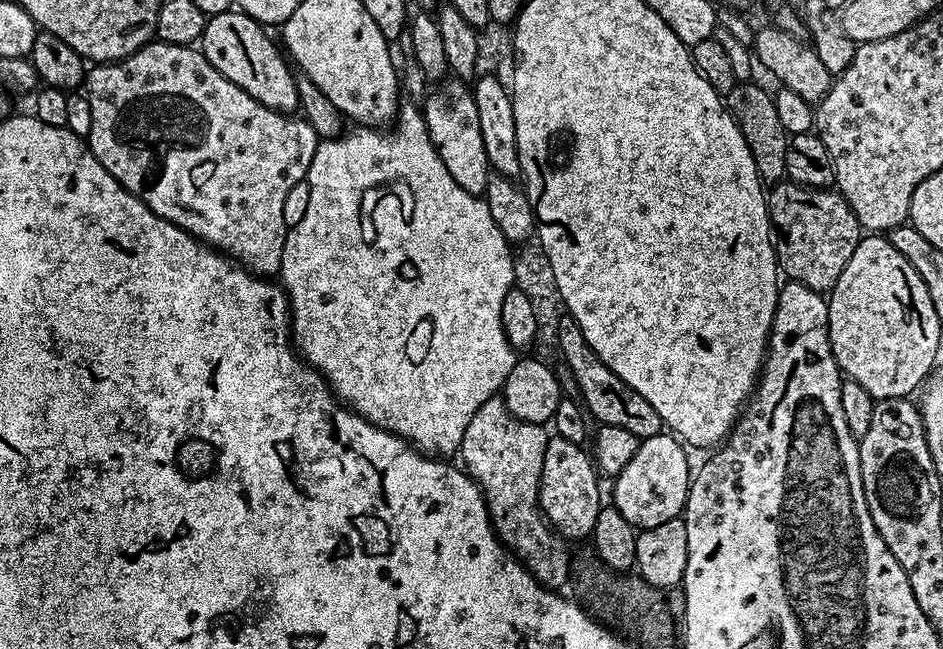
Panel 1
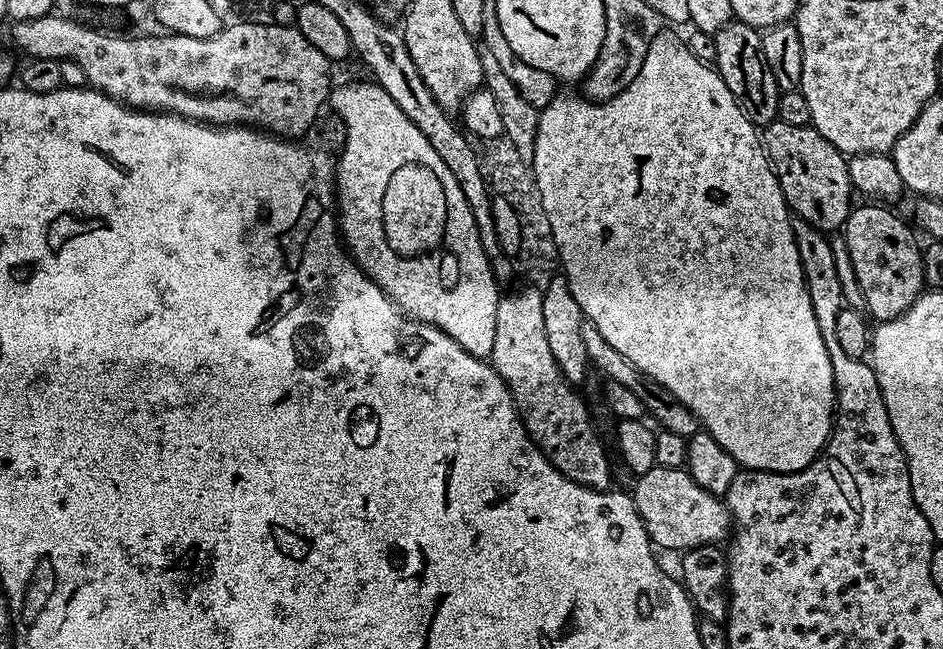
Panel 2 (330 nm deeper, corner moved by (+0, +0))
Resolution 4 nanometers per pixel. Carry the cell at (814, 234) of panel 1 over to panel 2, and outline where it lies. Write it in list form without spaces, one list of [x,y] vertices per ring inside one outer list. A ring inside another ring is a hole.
[[[777,119],[763,125],[762,143],[789,209],[799,219],[810,222],[810,226],[814,226],[819,232],[839,233],[854,207],[854,189],[845,153],[826,142],[817,128],[790,126]]]

